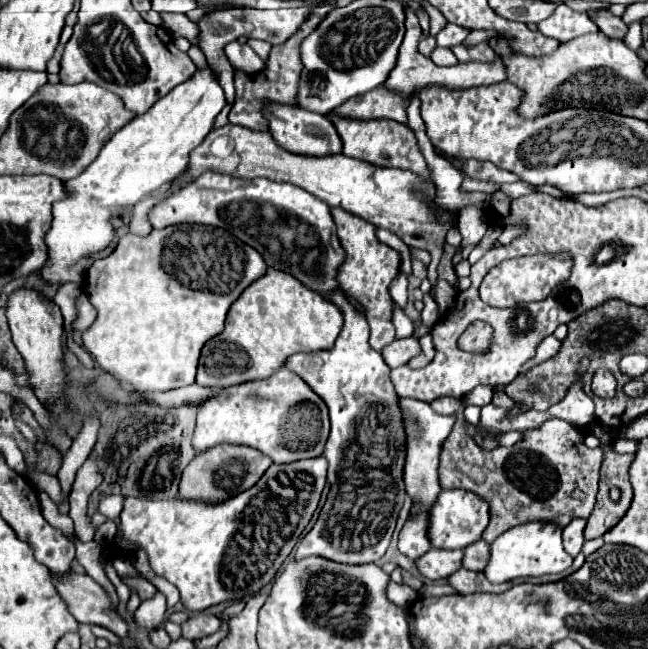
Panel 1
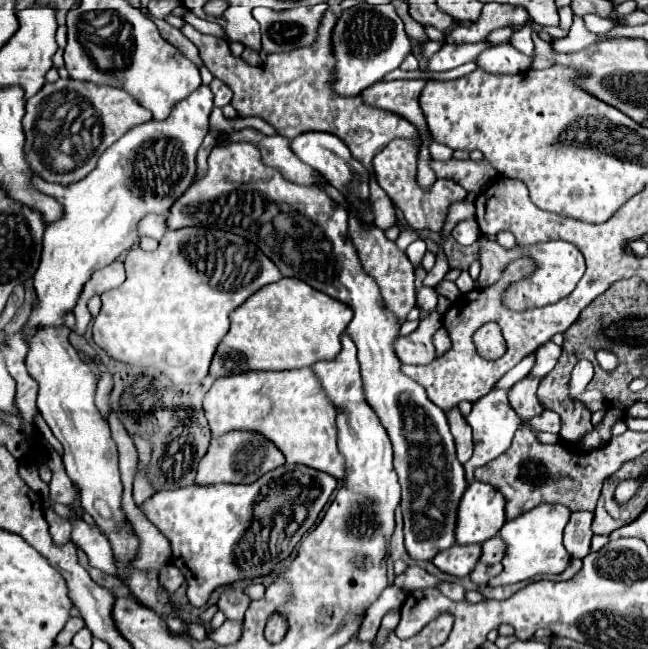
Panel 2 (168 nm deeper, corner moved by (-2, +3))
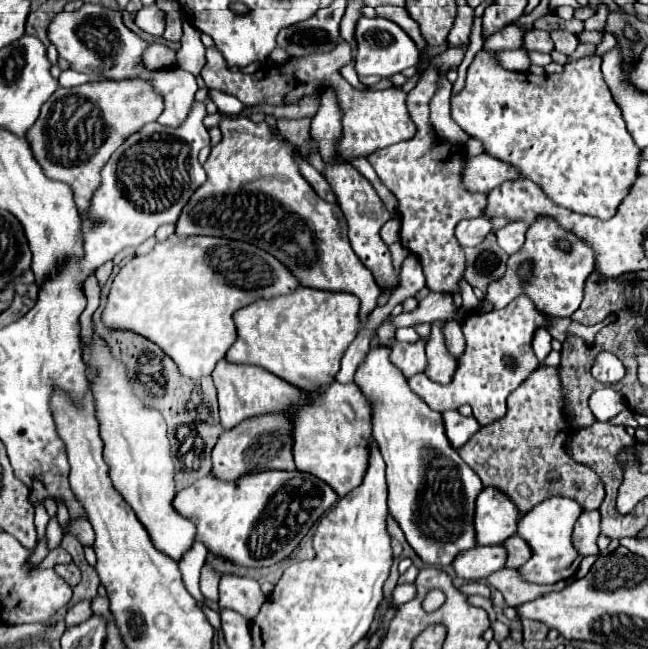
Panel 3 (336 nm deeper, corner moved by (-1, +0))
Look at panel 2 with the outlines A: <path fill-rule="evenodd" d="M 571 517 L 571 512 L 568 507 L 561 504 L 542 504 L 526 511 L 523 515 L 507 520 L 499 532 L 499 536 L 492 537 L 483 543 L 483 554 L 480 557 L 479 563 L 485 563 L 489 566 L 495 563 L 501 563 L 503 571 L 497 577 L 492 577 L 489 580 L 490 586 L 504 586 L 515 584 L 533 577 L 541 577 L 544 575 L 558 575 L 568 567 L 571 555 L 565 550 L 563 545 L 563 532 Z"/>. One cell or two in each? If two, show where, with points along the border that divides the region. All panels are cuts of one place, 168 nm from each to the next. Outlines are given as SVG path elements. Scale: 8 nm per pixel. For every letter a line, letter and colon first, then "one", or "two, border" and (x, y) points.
A: two, border (498, 536), (506, 544), (506, 550), (501, 558), (501, 562)

